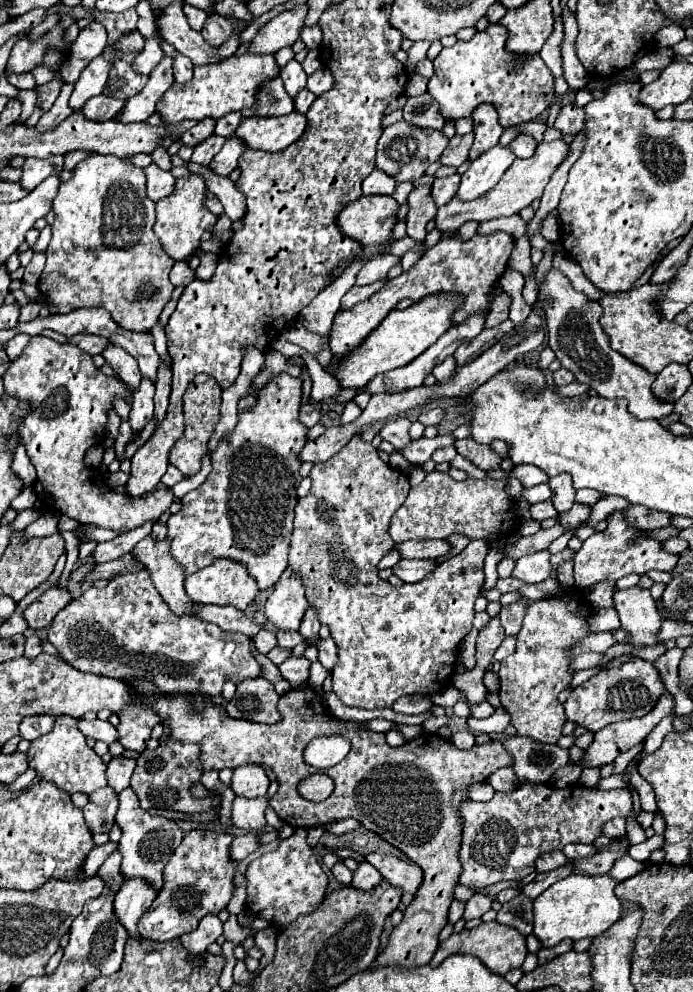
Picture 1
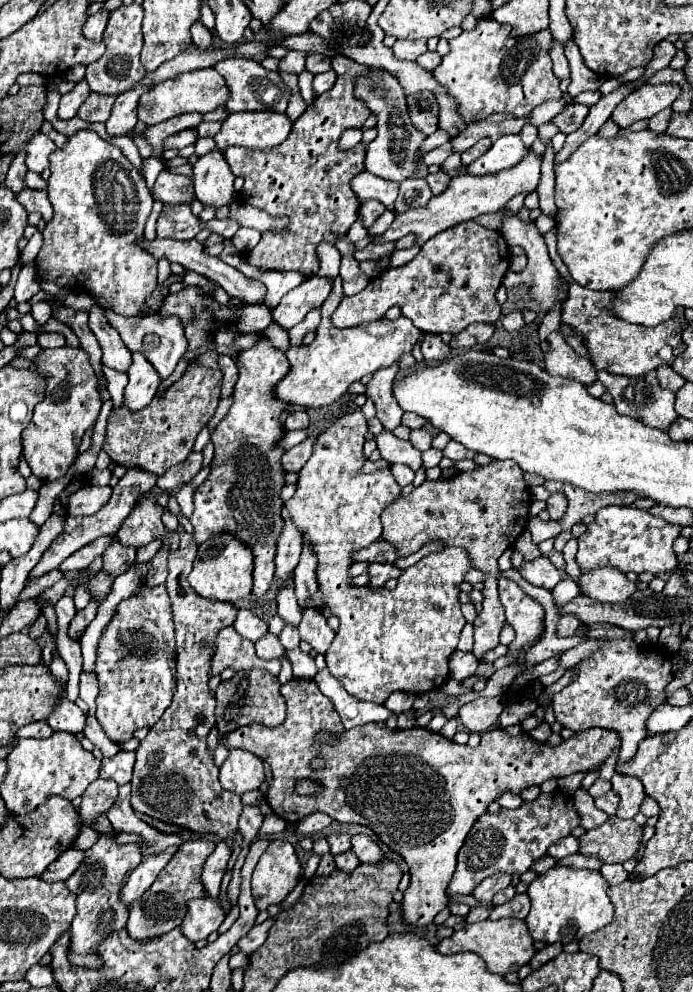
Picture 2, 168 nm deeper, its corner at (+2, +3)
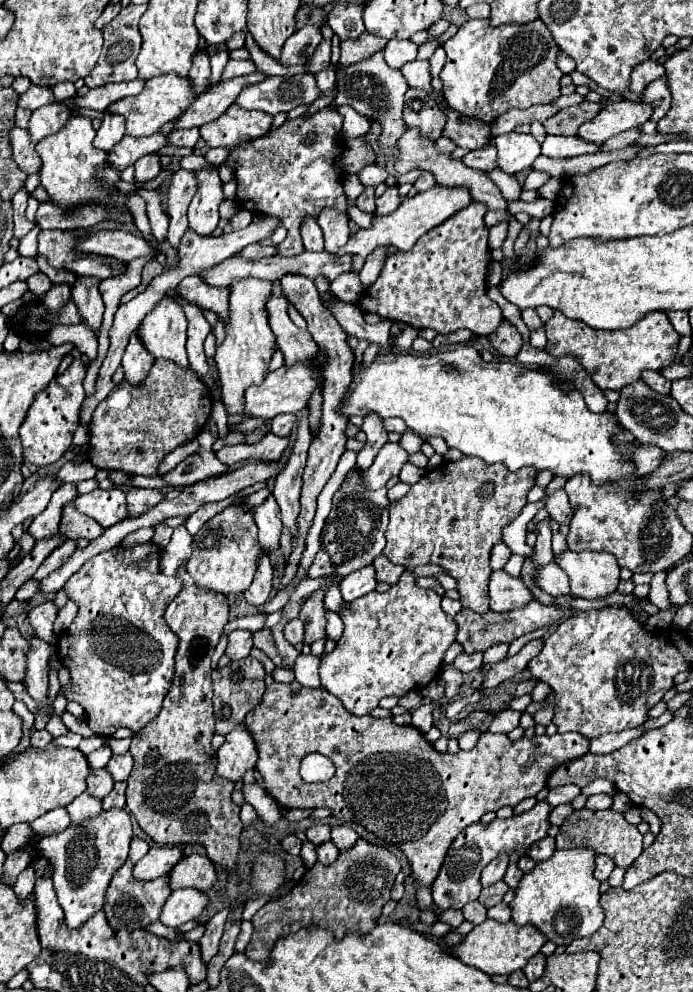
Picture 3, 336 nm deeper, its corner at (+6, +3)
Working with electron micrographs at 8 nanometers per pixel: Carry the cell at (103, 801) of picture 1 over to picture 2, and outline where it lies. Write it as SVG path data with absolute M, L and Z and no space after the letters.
M98 778L86 788L86 792L82 796L80 814L88 822L94 822L94 818L98 818L100 814L106 814L110 810L116 796L118 796L118 784L114 784L112 780Z

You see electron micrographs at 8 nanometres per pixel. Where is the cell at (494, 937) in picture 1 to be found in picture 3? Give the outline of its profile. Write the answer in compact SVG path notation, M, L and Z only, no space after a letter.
M488 918L486 922L474 926L472 932L466 934L464 940L452 946L448 952L460 958L464 964L494 976L494 974L512 974L516 970L522 970L526 962L540 952L544 942L546 942L546 936L540 934L540 930L536 930L534 926L516 926L512 920L502 924Z

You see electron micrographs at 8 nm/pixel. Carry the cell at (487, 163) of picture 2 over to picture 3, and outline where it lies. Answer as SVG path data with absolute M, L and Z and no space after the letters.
M508 132L494 138L498 148L498 168L506 174L516 174L528 170L536 156L540 154L540 144L532 134Z

